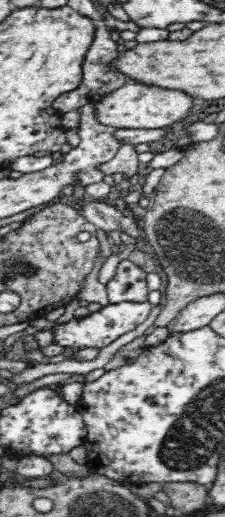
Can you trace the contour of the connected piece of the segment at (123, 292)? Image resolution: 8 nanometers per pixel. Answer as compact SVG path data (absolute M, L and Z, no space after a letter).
M131 259L121 260L113 279L106 285L110 303L148 302L147 273Z

